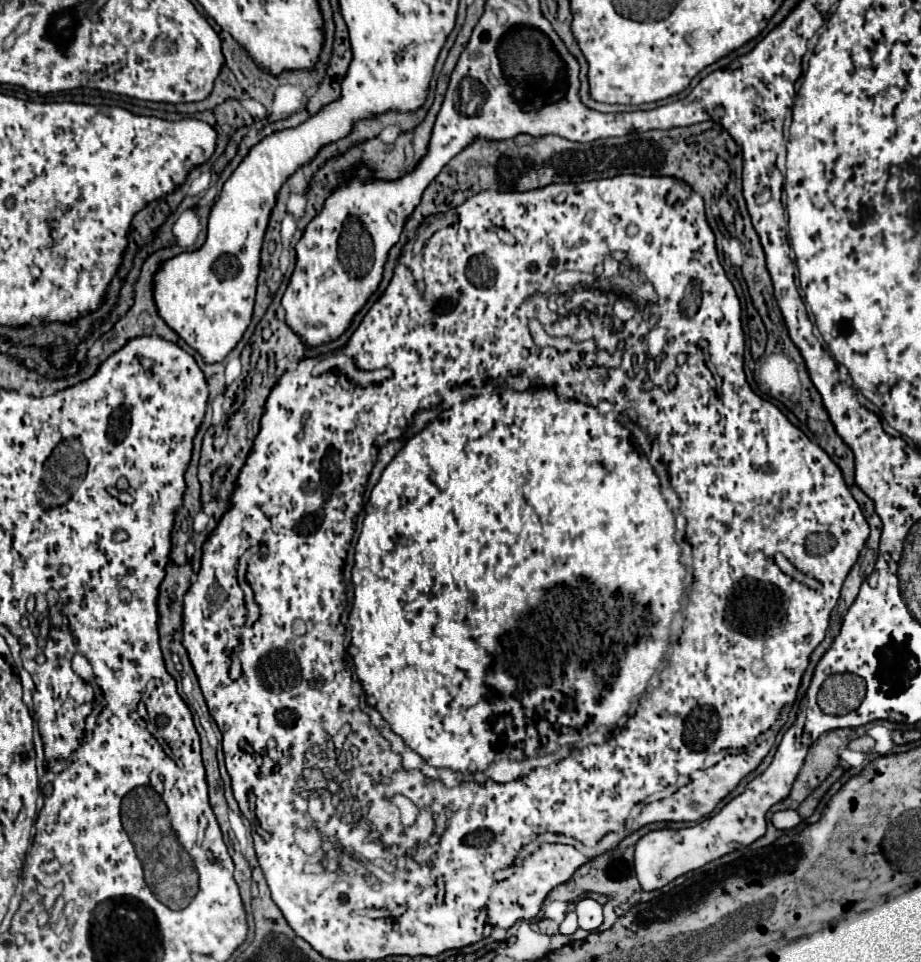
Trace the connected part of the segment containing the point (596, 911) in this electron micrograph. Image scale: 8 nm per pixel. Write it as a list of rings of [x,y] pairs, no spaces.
[[[583,898],[577,904],[577,916],[579,916],[579,926],[583,930],[595,932],[601,926],[601,922],[603,922],[601,904],[595,902],[593,898]]]

